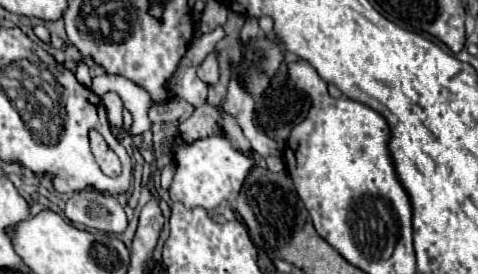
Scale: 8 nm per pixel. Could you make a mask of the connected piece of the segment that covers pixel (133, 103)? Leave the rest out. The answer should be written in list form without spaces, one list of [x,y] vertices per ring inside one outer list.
[[[105,73],[105,75],[97,75],[97,77],[91,79],[91,91],[95,95],[103,95],[107,91],[115,91],[121,97],[125,109],[133,115],[133,125],[128,130],[129,132],[123,134],[121,131],[114,131],[114,127],[111,127],[112,133],[120,141],[129,134],[142,135],[152,128],[152,123],[147,117],[147,111],[151,107],[151,99],[153,97],[149,97],[149,93],[143,87],[133,85],[129,79],[125,79],[121,75]]]

